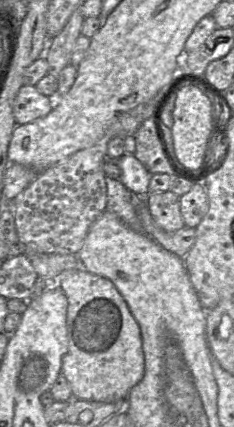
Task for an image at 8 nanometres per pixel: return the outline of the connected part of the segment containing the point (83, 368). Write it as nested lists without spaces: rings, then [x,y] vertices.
[[[83,268],[63,271],[54,284],[65,293],[68,300],[68,351],[62,357],[61,373],[69,382],[73,398],[103,403],[125,401],[129,391],[144,376],[145,359],[140,327],[124,298],[109,279],[92,274]]]

